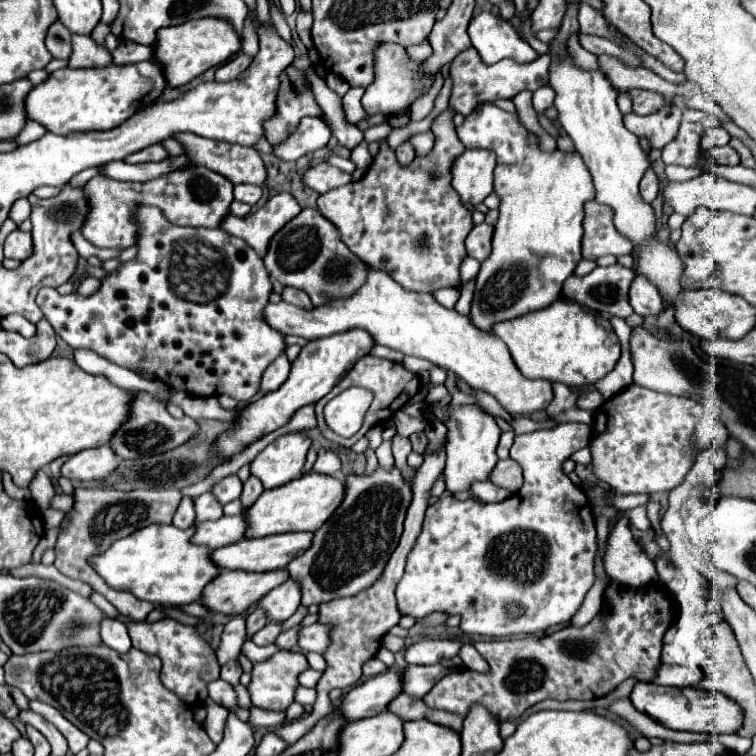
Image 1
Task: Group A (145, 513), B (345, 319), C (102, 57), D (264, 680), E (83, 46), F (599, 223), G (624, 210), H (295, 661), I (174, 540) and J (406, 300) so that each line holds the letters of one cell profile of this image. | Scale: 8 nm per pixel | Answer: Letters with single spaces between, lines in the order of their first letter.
A
B J
C E
D H
F
G
I

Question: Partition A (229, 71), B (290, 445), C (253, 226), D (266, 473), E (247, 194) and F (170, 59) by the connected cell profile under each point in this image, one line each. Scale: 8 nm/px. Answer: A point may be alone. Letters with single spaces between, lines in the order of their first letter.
A
B D
C
E
F

